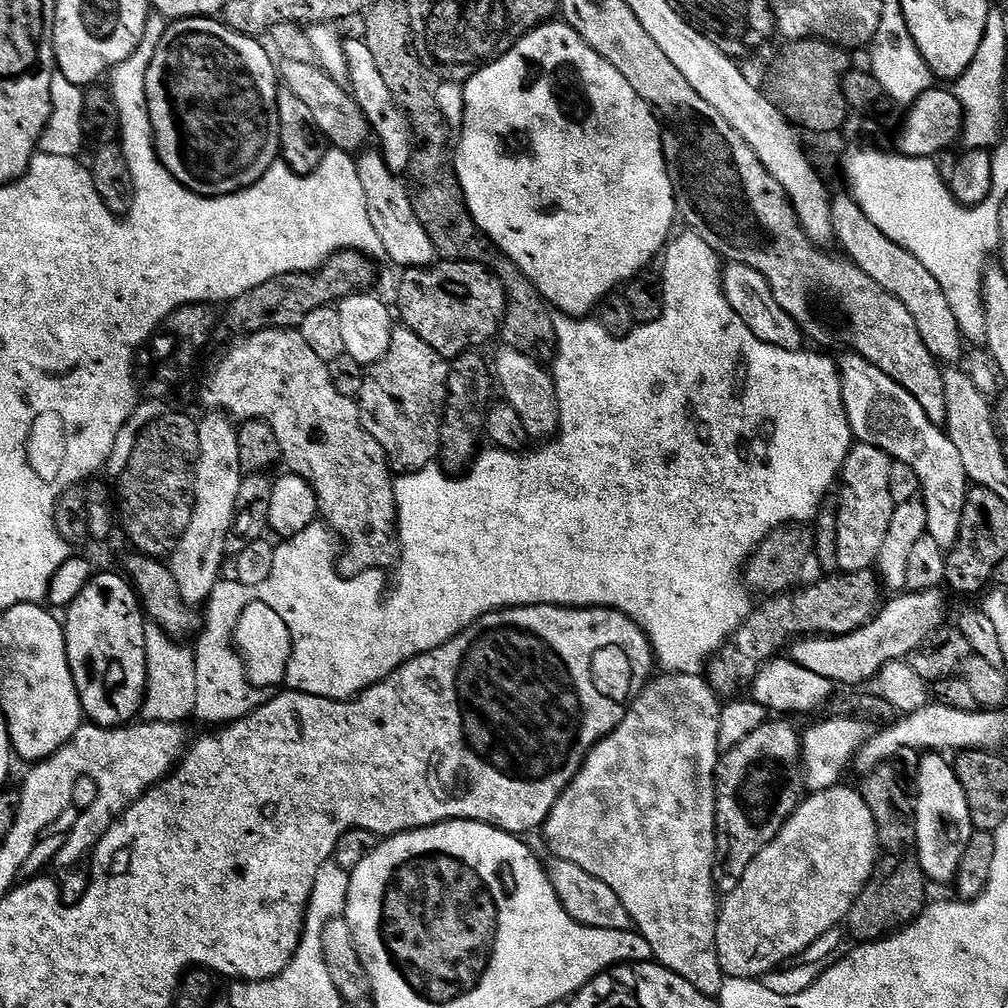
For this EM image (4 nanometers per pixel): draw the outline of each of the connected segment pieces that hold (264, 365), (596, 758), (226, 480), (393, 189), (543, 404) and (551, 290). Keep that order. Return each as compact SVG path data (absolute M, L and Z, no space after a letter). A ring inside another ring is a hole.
M266 328L262 332L253 332L245 335L243 339L244 341L241 344L234 345L217 362L216 369L212 372L212 381L209 382L208 388L204 388L200 392L201 398L206 403L213 404L216 407L213 409L227 414L233 421L265 420L270 425L274 430L274 438L278 438L278 446L280 447L283 463L288 463L287 471L291 475L301 476L303 480L307 480L316 495L316 507L319 515L322 517L323 523L335 533L339 543L342 545L342 555L338 560L338 568L341 573L347 574L349 577L354 577L360 572L367 572L369 570L391 569L398 560L398 540L394 535L394 501L392 498L394 473L388 467L388 459L382 450L382 446L378 446L378 442L374 442L374 438L370 438L370 434L362 426L359 403L355 399L343 397L342 394L338 394L338 391L331 384L330 370L328 369L327 363L322 358L318 358L318 354L314 354L314 350L310 350L310 346L306 343L306 338L302 338L302 334L297 329Z
M660 674L656 681L645 683L639 689L638 695L627 705L620 724L609 736L605 736L584 758L580 771L571 780L558 802L550 810L547 820L542 825L542 833L548 839L548 848L556 855L557 861L569 860L574 866L582 866L586 874L594 874L626 906L635 931L639 932L646 942L650 942L655 963L670 969L674 974L686 978L694 990L713 998L719 997L726 979L718 962L716 949L716 918L718 915L718 888L714 883L714 861L716 859L716 765L722 755L718 742L719 716L721 701L712 690L711 684L703 675L678 676L675 674Z
M212 415L216 416L208 416L204 421L201 419L198 424L200 453L196 459L196 503L192 506L192 521L190 526L186 526L186 534L182 534L170 557L170 567L174 574L174 582L180 591L180 597L193 606L203 605L221 579L220 567L224 564L224 543L230 540L234 502L238 502L238 486L242 479L238 462L237 425L227 415Z
M364 150L359 153L355 157L356 169L358 170L358 178L362 178L362 190L366 194L366 210L370 214L370 226L374 226L374 231L378 233L378 239L382 241L382 246L384 247L384 256L387 259L392 259L394 263L401 264L401 269L407 270L410 268L427 268L429 265L433 263L437 259L436 255L436 247L433 246L432 240L426 234L426 230L422 230L422 226L418 222L418 214L414 214L414 206L412 205L412 197L410 195L409 189L406 187L404 189L404 184L399 175L390 170L390 166L386 166L386 162L384 161L383 156L380 155L379 151L372 150L372 152L368 152L369 150Z
M504 346L496 357L491 357L490 368L499 391L500 388L504 391L503 403L510 405L514 414L522 418L522 426L526 426L528 437L540 442L545 438L555 437L560 427L560 415L556 405L556 386L551 373L534 357L535 355L521 352L519 348Z
M549 22L524 33L507 52L491 62L477 67L464 84L464 129L460 132L460 148L455 149L456 173L464 191L470 214L476 226L483 230L504 255L515 262L534 282L541 296L557 313L573 318L584 318L597 307L605 296L617 291L620 283L631 282L652 259L663 253L673 235L672 223L677 223L676 195L668 177L664 161L664 147L660 141L660 122L648 103L636 93L634 86L610 66L590 47L568 22Z

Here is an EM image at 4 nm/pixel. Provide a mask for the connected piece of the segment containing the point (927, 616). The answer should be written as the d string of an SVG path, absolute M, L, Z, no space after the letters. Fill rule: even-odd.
M929 586L919 592L905 591L893 595L896 597L889 604L887 601L869 623L849 636L806 636L797 639L791 645L790 658L811 673L832 680L836 686L859 686L864 680L873 679L889 660L907 658L927 636L945 623L944 596L940 591L939 587Z

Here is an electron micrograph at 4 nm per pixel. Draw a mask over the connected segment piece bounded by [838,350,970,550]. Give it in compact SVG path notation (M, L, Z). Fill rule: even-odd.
M851 350L845 352L845 356L839 357L838 360L838 375L842 386L846 418L853 437L859 443L869 444L882 450L895 462L906 462L906 466L914 470L922 493L922 515L926 525L926 535L934 538L938 546L951 550L956 545L962 522L962 506L970 487L968 475L962 466L962 458L954 442L950 442L947 431L941 425L932 424L930 418L926 418L922 406L918 406L914 396L902 386L898 386L898 382L894 382L892 376L886 375L878 366L866 362L866 358L862 358L857 352Z

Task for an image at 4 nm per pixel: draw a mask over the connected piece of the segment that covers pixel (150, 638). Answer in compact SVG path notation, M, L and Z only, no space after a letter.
M151 622L145 623L144 633L146 634L146 680L144 686L144 702L142 705L143 719L145 721L153 720L154 722L170 722L171 724L187 721L187 716L191 717L195 711L194 689L198 686L198 682L194 679L194 662L196 661L196 653L191 647L189 647L189 645L187 648L187 643L176 641L172 639L171 636L167 636L157 624Z

